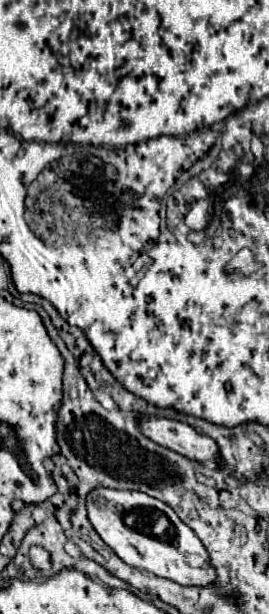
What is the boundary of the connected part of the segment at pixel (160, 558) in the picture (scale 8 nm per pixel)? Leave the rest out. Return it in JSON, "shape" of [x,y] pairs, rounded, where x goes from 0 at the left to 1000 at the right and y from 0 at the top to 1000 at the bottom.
{"shape":[[[353,795],[323,805],[316,824],[353,866],[465,919],[665,951],[762,954],[799,945],[799,928],[777,922],[777,906],[747,879],[599,814],[502,798]]]}

